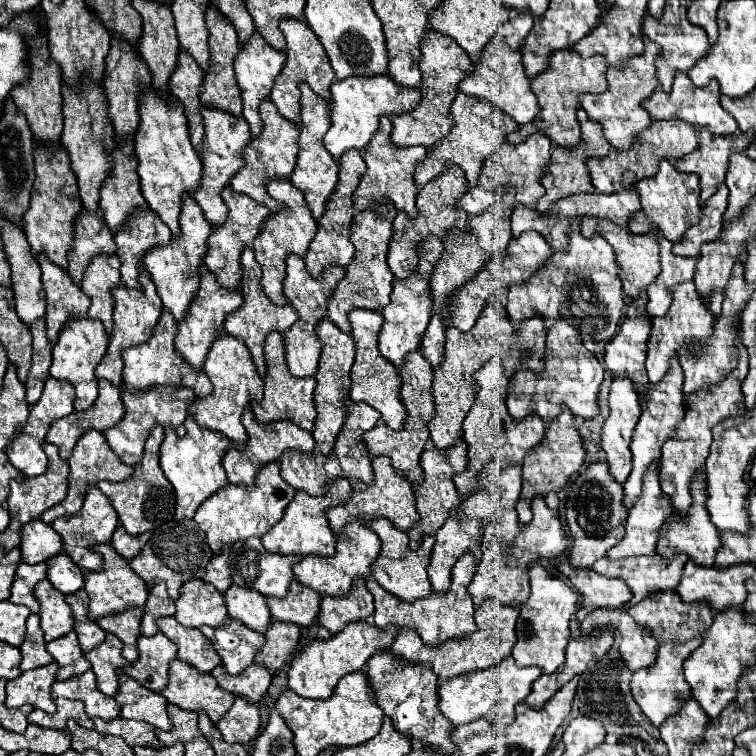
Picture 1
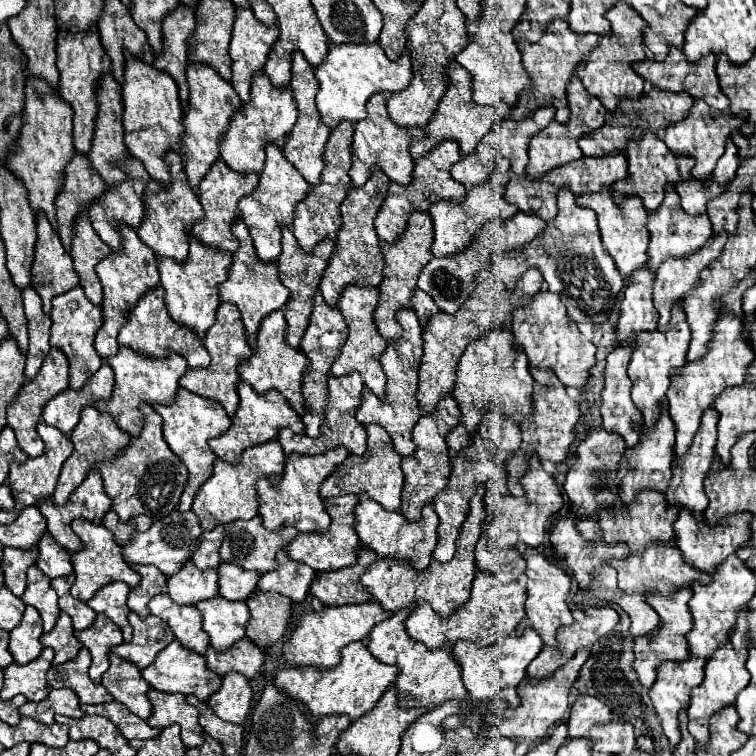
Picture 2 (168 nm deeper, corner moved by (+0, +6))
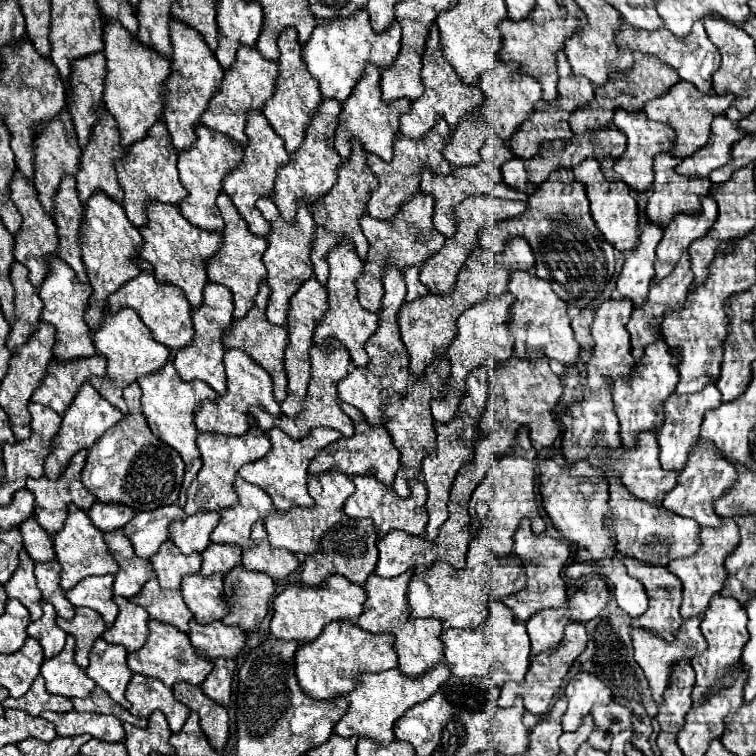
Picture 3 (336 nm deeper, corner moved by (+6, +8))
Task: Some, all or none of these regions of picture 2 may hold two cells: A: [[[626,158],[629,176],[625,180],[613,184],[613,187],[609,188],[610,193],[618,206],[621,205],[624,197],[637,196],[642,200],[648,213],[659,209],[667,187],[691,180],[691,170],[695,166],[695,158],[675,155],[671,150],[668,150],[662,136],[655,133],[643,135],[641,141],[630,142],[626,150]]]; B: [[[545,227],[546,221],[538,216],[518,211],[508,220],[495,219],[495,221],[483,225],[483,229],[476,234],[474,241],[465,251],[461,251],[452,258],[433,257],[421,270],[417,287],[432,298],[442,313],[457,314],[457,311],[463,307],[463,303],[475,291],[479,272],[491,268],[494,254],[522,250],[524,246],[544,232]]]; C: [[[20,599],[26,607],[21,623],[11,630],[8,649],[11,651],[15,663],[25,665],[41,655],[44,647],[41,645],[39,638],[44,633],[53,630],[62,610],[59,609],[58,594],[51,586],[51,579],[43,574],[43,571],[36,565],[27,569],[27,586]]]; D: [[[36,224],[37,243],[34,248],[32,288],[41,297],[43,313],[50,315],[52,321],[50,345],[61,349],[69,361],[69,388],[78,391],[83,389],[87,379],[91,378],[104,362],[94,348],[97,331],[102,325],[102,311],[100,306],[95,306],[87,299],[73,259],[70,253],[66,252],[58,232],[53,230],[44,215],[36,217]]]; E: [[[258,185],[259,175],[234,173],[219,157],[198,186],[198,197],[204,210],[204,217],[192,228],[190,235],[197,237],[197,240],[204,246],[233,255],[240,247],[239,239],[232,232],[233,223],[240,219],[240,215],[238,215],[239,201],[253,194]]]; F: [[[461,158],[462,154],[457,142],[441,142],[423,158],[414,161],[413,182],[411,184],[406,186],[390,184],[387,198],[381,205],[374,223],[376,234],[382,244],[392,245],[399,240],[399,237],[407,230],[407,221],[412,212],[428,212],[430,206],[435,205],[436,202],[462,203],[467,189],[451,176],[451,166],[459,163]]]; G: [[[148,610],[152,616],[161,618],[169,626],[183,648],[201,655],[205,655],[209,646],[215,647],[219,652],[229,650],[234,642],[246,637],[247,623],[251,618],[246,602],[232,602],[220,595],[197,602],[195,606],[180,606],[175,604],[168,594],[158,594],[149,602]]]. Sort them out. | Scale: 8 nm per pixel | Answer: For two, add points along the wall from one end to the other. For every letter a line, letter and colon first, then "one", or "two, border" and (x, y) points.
A: one
B: one
C: two, border (26, 605), (32, 605), (36, 609), (44, 632)
D: two, border (80, 287), (73, 287), (69, 291), (59, 293), (51, 302), (50, 314)
E: one
F: one
G: two, border (195, 606), (201, 616), (201, 628), (206, 633), (210, 645)

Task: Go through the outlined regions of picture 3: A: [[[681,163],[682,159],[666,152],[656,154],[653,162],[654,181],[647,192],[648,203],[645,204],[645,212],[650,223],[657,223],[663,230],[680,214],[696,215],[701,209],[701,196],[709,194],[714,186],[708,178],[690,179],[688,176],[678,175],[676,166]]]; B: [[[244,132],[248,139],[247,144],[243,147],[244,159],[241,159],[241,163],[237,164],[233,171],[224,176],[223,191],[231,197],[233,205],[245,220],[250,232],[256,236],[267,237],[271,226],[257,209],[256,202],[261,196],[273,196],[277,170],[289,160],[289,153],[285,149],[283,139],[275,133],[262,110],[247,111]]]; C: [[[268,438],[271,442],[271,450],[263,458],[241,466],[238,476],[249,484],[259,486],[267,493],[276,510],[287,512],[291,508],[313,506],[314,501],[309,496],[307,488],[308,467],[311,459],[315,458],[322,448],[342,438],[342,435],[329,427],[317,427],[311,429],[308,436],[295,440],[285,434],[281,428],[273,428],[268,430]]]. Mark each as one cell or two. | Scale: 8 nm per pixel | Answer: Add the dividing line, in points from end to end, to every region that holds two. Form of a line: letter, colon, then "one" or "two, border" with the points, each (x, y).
A: one
B: one
C: one

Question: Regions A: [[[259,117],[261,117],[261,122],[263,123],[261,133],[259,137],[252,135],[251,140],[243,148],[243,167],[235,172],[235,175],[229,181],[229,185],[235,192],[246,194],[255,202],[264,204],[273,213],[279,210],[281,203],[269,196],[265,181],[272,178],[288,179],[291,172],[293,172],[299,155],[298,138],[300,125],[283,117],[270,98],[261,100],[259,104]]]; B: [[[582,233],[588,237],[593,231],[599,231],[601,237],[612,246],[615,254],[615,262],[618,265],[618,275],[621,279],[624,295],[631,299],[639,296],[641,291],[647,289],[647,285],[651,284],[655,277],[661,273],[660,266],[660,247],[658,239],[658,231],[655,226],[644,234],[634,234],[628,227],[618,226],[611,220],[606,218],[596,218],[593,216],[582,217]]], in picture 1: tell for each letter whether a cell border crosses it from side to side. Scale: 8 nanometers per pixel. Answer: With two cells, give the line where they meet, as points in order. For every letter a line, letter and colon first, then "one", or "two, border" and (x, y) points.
A: one
B: one

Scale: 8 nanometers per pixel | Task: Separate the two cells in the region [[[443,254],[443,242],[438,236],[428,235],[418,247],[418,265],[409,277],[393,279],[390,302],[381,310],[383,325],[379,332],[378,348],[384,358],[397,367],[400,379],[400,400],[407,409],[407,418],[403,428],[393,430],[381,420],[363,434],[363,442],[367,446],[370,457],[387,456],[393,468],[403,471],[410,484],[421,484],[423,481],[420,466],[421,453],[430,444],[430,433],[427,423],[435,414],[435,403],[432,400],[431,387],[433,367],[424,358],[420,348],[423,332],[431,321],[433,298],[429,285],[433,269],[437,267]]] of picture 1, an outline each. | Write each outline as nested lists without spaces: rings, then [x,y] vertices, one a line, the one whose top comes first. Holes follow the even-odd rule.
[[[428,235],[427,238],[424,238],[418,247],[417,268],[411,276],[405,277],[403,280],[393,279],[390,302],[380,311],[384,321],[378,338],[379,352],[397,369],[401,368],[408,352],[415,351],[422,345],[423,332],[426,332],[427,324],[431,321],[433,307],[429,280],[442,254],[442,239],[435,235]]]
[[[421,348],[405,355],[401,368],[398,368],[400,379],[400,400],[407,409],[407,418],[403,428],[393,430],[381,420],[363,434],[363,442],[367,446],[370,457],[387,456],[393,468],[403,471],[404,477],[410,484],[421,484],[423,481],[420,466],[421,453],[430,444],[430,433],[427,423],[435,414],[435,403],[432,400],[431,387],[433,382],[433,367],[424,358]]]

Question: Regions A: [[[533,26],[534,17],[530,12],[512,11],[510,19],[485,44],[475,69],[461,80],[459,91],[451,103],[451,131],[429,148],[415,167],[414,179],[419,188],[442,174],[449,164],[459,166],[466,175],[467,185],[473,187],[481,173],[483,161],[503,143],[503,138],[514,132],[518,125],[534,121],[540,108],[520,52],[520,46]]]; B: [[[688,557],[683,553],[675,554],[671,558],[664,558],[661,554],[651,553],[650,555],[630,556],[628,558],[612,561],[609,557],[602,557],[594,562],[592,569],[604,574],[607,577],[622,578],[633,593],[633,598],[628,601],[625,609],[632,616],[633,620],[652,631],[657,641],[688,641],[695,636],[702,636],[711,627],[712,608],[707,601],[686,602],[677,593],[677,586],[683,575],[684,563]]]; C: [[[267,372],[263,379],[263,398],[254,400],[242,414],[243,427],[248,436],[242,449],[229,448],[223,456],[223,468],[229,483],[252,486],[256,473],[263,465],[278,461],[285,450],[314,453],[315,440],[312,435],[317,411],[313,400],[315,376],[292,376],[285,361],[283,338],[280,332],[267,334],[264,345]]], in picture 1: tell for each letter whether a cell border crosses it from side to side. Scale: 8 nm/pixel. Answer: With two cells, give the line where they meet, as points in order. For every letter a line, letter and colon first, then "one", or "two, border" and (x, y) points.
A: two, border (459, 91), (482, 98), (492, 105), (499, 107), (517, 125)
B: two, border (676, 589), (665, 587), (653, 590), (644, 598), (628, 604)
C: two, border (249, 405), (252, 414), (263, 423), (276, 419), (288, 419), (302, 429), (311, 431)

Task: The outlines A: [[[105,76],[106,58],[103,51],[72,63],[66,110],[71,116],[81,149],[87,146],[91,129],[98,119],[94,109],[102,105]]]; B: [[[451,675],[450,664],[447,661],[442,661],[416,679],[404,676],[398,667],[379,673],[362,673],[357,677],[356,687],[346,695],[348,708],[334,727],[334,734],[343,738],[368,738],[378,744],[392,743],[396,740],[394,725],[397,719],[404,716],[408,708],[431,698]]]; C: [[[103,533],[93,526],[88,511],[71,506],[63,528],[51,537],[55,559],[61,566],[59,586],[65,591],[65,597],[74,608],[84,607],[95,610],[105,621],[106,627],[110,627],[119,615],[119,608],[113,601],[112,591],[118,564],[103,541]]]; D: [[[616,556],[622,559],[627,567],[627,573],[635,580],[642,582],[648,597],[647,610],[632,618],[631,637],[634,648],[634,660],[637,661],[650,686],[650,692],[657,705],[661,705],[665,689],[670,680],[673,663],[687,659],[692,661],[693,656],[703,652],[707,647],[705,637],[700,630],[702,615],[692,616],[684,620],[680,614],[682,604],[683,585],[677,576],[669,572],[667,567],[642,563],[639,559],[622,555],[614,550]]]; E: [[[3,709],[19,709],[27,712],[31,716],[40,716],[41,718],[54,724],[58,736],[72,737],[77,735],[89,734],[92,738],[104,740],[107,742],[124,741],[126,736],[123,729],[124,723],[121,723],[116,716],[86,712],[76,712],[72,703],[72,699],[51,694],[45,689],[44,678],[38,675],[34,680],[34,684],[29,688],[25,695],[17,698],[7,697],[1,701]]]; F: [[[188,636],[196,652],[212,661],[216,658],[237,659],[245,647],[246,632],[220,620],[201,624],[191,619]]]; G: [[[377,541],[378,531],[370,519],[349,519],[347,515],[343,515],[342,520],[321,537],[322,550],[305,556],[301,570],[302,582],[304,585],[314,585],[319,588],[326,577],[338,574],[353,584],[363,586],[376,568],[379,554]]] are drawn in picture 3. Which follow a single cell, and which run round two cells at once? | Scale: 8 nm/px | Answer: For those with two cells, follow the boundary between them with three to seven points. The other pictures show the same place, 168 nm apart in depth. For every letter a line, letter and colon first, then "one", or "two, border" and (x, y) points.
A: one
B: one
C: two, border (114, 574), (88, 575), (65, 591)
D: two, border (684, 620), (671, 640), (640, 626), (632, 627)
E: two, border (73, 709), (65, 712), (44, 710), (41, 714)
F: one
G: one

